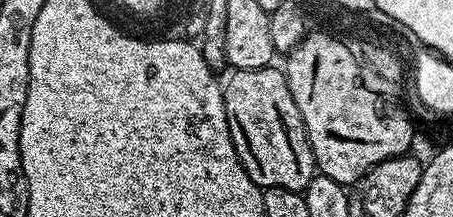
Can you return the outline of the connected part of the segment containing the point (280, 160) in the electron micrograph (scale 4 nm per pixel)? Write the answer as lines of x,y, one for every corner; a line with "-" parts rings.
270,65
263,69
234,70
232,74
223,83
225,112
235,153
239,153
243,169
247,169
247,177
262,189
282,187
304,192
315,174
313,150
284,70

